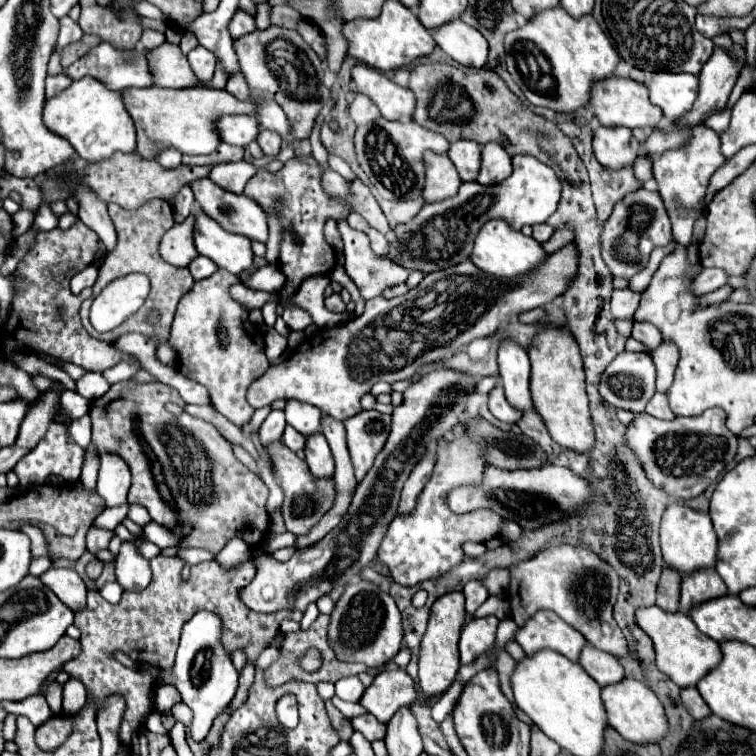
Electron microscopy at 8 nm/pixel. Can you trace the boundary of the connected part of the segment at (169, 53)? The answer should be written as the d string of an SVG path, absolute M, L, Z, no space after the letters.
M163 42L161 46L147 50L145 56L155 86L187 88L195 84L197 78L187 62L187 56L179 50L179 46Z

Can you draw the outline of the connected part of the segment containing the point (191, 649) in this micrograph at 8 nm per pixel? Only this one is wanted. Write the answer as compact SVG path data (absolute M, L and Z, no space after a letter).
M197 612L187 626L183 626L181 632L181 644L177 650L175 670L171 674L163 674L165 684L173 684L181 692L181 700L195 712L195 720L191 724L191 738L203 740L207 736L207 730L211 728L211 722L215 720L215 714L231 702L235 690L237 690L237 670L229 658L229 654L223 650L219 642L219 630L221 620L217 614L211 612Z

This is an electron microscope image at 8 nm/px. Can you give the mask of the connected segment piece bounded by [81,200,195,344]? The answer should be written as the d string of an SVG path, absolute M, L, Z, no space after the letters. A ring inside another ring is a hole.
M151 200L147 204L143 204L141 208L137 210L125 210L121 208L119 204L109 204L109 216L115 224L115 230L117 230L117 244L115 244L115 250L111 250L101 268L99 268L99 278L97 282L93 284L93 297L99 294L99 290L103 288L103 284L119 278L119 276L125 276L125 274L131 274L131 272L143 272L149 280L151 280L151 292L147 296L147 302L143 304L143 308L131 316L123 326L119 326L117 330L113 332L107 332L107 334L99 334L93 330L91 322L89 322L89 308L91 308L91 300L85 300L83 306L81 306L81 322L83 326L89 330L89 334L93 338L101 338L105 342L113 342L115 338L119 338L121 334L127 334L127 332L141 332L145 336L151 336L157 344L165 344L169 342L169 330L171 330L171 322L173 322L173 316L175 316L175 308L177 308L177 302L183 294L187 294L187 290L193 288L195 280L191 276L191 272L187 268L177 268L177 266L171 266L169 262L165 262L161 256L159 256L159 242L165 234L165 230L169 230L173 226L173 210L171 210L171 204L165 202L165 200ZM151 308L157 308L159 312L163 312L163 320L159 326L149 326L145 324L145 314L151 310Z

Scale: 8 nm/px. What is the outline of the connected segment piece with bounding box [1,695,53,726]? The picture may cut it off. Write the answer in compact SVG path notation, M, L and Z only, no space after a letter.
M34 695L19 702L3 701L1 705L8 713L30 718L35 726L40 726L53 716L43 695Z

